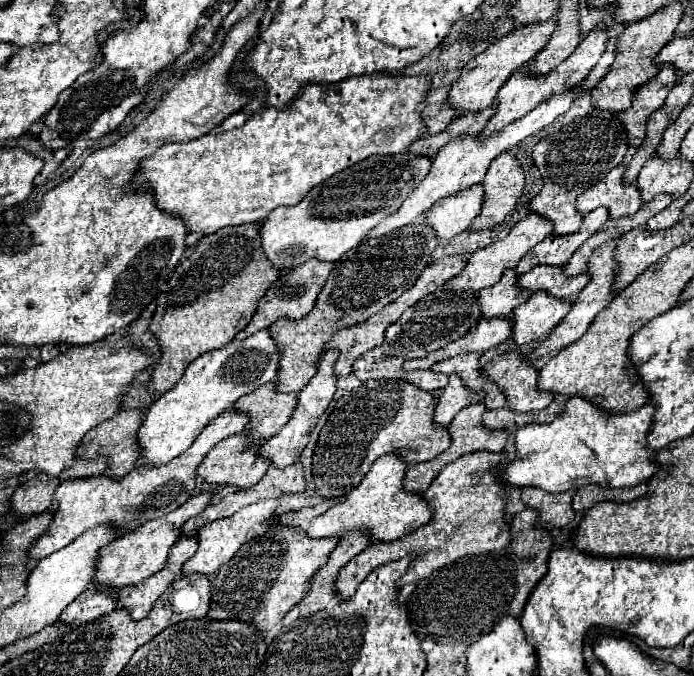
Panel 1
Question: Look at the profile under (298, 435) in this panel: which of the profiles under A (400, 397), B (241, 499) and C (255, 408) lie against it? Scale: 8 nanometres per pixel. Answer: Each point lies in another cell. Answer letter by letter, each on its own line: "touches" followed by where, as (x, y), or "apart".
A: touches (334, 393)
B: touches (285, 466)
C: touches (285, 422)

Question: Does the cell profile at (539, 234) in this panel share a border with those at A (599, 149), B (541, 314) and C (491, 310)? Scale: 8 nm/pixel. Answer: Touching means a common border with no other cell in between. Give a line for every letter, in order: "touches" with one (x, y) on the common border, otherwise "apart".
A: touches (545, 217)
B: apart
C: touches (498, 279)

